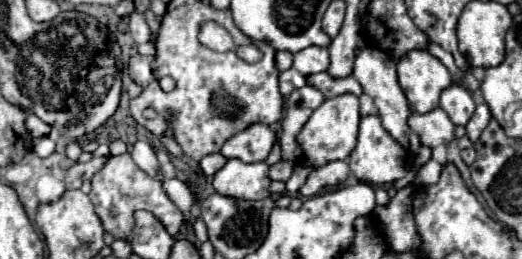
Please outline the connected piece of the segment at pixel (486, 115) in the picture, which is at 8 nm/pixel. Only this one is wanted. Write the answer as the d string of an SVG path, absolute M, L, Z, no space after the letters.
M480 103L480 105L476 107L472 119L470 119L468 125L466 125L466 135L470 137L472 143L474 143L474 141L480 137L480 133L486 129L486 125L490 123L490 119L492 119L492 115L490 115L488 105L486 105L486 103Z

